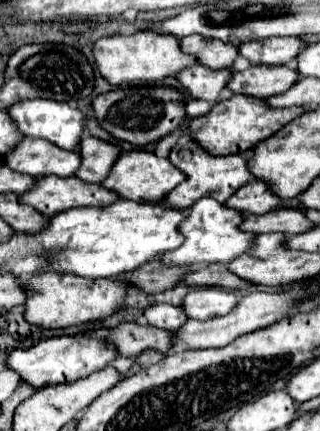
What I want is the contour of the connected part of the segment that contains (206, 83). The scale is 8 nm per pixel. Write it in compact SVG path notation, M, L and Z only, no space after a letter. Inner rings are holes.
M193 64L177 74L177 82L185 92L191 94L191 98L217 102L219 92L225 88L229 76L231 68L225 72L213 72L209 68L201 68L201 64Z

